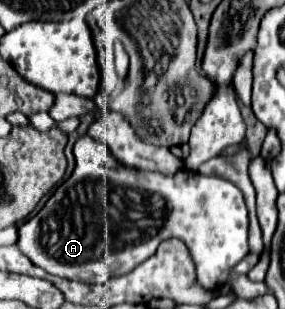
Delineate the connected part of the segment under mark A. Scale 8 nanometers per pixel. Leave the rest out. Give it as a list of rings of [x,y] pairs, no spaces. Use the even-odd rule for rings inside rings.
[[[83,135],[77,139],[75,147],[73,147],[73,155],[75,155],[75,171],[71,173],[71,177],[67,181],[63,181],[55,193],[47,199],[47,203],[43,205],[43,209],[27,219],[23,225],[19,225],[19,231],[17,231],[17,247],[21,249],[21,253],[25,253],[25,257],[29,257],[37,267],[45,269],[47,273],[51,275],[57,275],[57,277],[63,277],[63,279],[73,279],[73,281],[85,281],[85,275],[95,275],[95,259],[101,261],[101,265],[107,269],[109,277],[117,277],[117,275],[123,275],[129,273],[129,269],[135,269],[141,261],[149,259],[155,249],[159,247],[161,241],[165,239],[171,239],[171,237],[177,237],[181,241],[185,241],[185,245],[189,247],[191,251],[191,257],[195,261],[195,267],[197,267],[197,281],[201,287],[205,289],[219,289],[227,283],[233,267],[249,253],[249,245],[247,245],[247,229],[249,229],[249,219],[247,219],[247,207],[245,207],[245,201],[243,201],[243,193],[239,191],[239,187],[235,187],[233,183],[229,183],[227,179],[221,179],[221,177],[207,177],[207,175],[199,175],[191,169],[179,169],[175,175],[161,175],[161,173],[145,173],[145,171],[139,171],[139,169],[129,169],[121,163],[117,163],[117,159],[109,153],[109,147],[105,143],[97,143],[93,141],[89,135]],[[87,265],[93,265],[93,273],[85,273]]]

